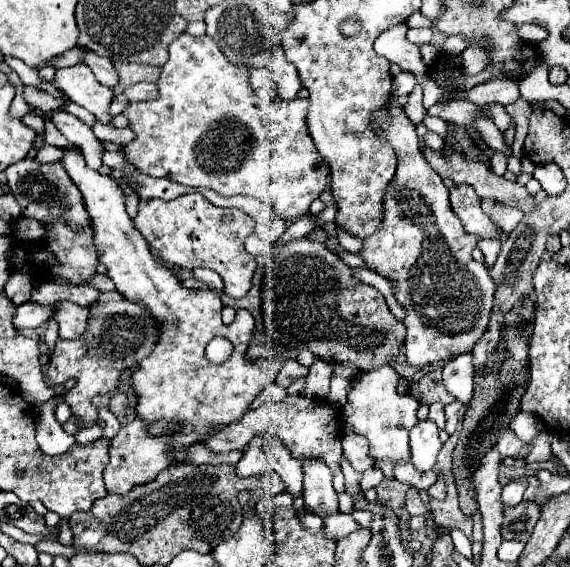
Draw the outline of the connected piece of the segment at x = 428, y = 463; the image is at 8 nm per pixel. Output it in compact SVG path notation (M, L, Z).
M432 420L418 422L410 432L410 452L412 452L412 464L420 472L434 470L436 456L442 448L442 442L438 438L438 428Z

